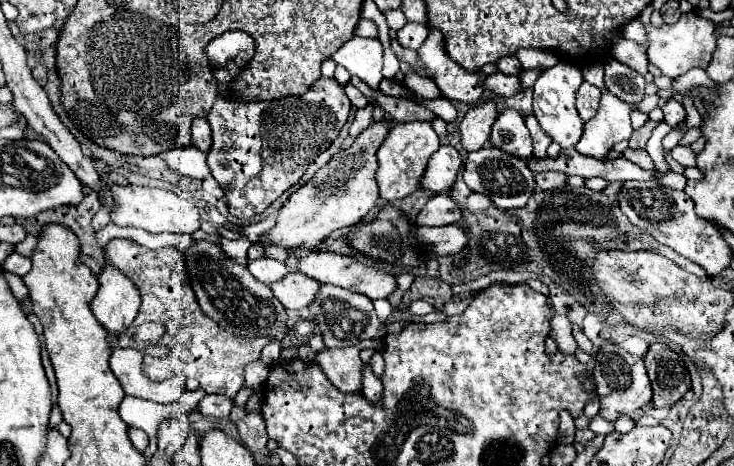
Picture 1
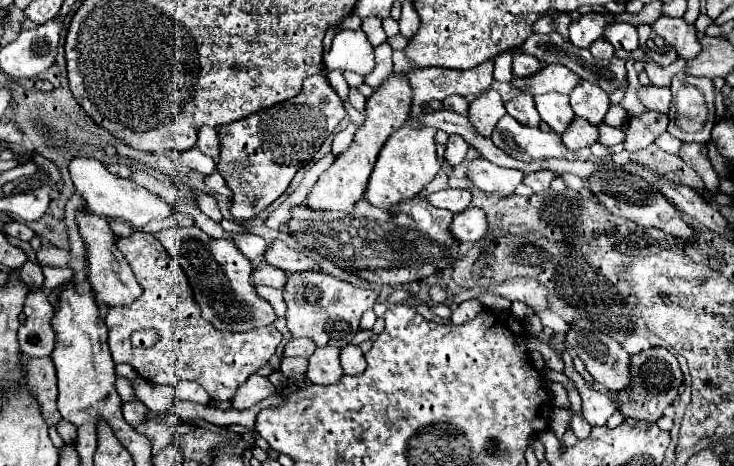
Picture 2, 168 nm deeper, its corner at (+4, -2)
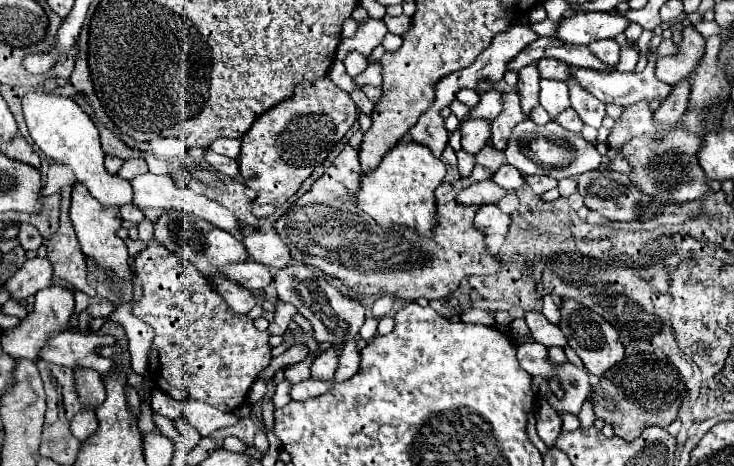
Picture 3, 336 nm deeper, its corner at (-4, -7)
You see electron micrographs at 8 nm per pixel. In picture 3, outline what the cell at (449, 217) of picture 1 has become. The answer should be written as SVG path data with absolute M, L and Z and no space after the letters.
M483 180L479 184L471 184L463 188L457 194L457 204L469 204L469 206L485 206L493 204L499 198L503 198L507 192L503 192L493 180Z

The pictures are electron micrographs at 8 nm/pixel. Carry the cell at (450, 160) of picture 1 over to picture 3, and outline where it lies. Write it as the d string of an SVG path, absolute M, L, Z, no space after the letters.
M471 120L471 122L463 122L459 126L461 132L461 148L469 154L477 154L489 138L489 122L485 120Z

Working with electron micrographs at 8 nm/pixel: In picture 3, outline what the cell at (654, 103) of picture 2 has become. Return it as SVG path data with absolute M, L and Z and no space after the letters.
M671 39L663 40L658 48L656 54L652 54L648 57L647 68L643 70L643 72L633 72L633 74L623 74L623 72L609 72L609 74L603 74L603 72L595 72L595 70L585 70L585 68L577 68L577 70L573 70L571 72L571 78L581 86L581 88L585 88L587 92L591 92L595 98L599 98L601 102L605 102L605 104L609 104L609 102L613 102L613 104L619 104L619 106L633 106L633 104L637 104L637 102L641 102L641 100L645 100L645 102L653 102L653 100L659 100L659 102L663 102L669 94L671 94L671 90L673 90L673 86L669 86L669 84L663 84L661 80L657 80L657 76L655 76L655 57L657 55L673 55L675 50L674 43Z

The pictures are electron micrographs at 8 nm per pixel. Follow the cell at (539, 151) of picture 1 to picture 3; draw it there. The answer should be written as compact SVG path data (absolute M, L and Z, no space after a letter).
M529 64L519 70L517 94L521 98L521 110L527 118L531 118L531 110L539 104L539 72L535 64Z

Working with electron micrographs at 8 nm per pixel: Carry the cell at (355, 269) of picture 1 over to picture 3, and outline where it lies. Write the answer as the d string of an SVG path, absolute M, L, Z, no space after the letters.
M275 230L249 234L243 238L243 244L245 244L251 260L261 262L271 270L285 268L291 264L289 248L279 236L275 236Z

